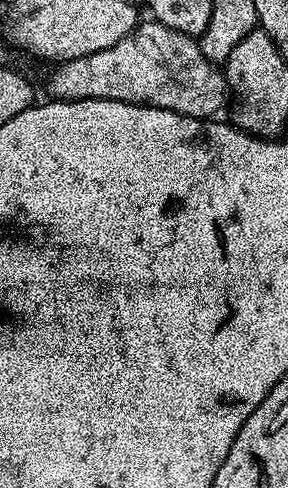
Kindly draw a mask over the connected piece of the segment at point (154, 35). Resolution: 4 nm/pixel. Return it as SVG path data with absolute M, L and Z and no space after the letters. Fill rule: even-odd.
M155 20L141 21L132 33L118 44L110 48L102 48L102 52L94 52L90 56L78 56L69 62L59 63L56 70L48 78L47 97L62 102L78 100L118 100L133 102L139 106L157 106L163 110L173 110L184 114L187 118L211 119L230 97L229 81L225 71L217 63L206 60L200 50L200 43L191 34L183 34L177 30L166 28Z

